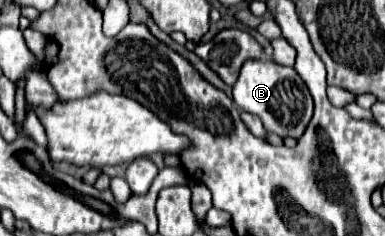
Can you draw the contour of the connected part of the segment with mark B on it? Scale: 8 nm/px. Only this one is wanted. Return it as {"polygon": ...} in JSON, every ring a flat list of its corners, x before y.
{"polygon":[[250,60,242,66,240,76,232,88,234,102,240,110,256,114,268,132,278,136,300,138,308,126,314,110,312,96,294,68,280,66,274,60]]}

